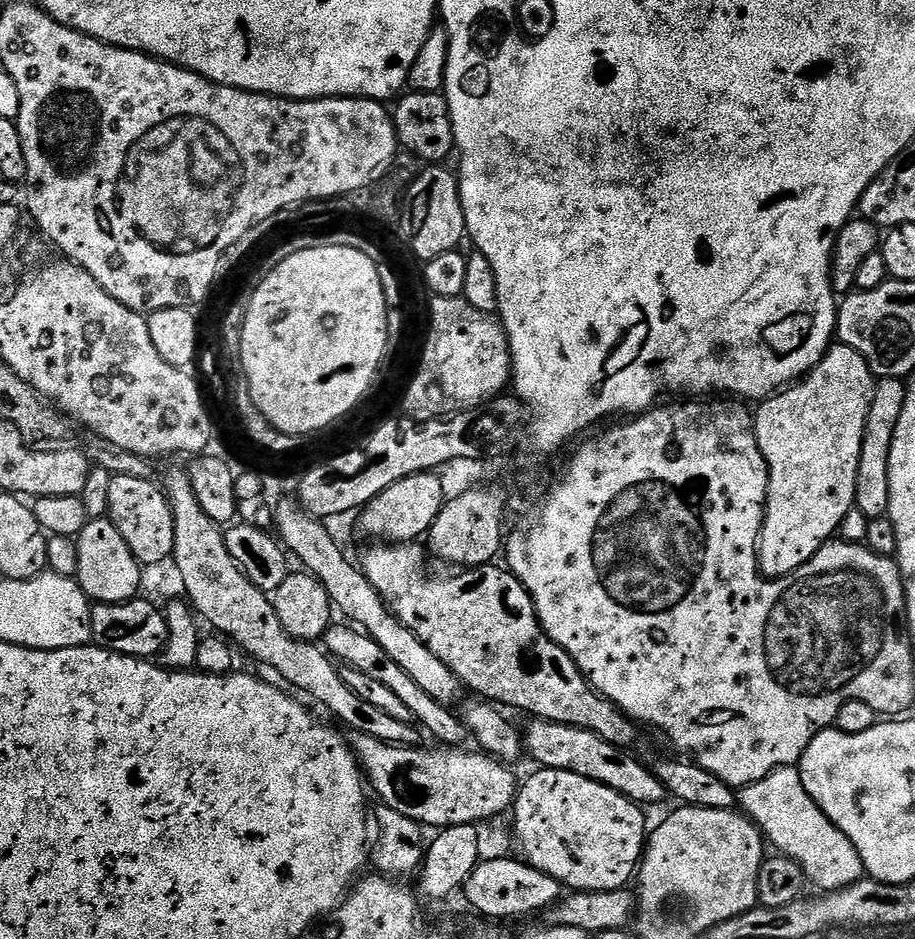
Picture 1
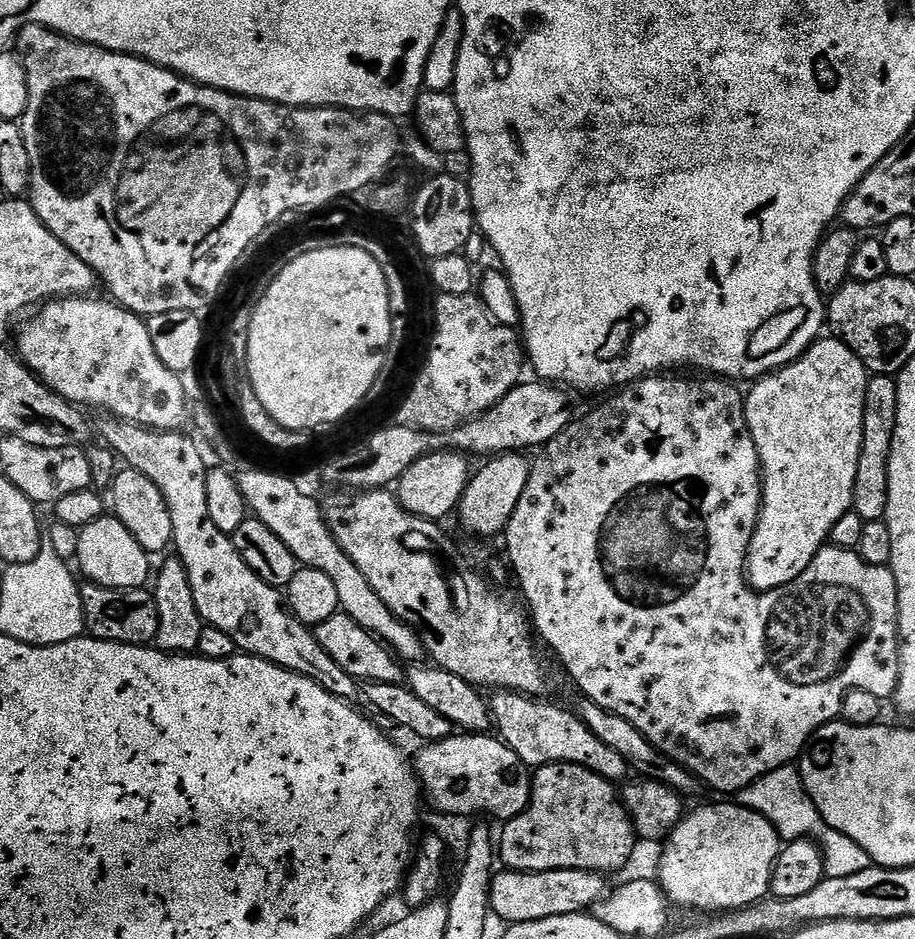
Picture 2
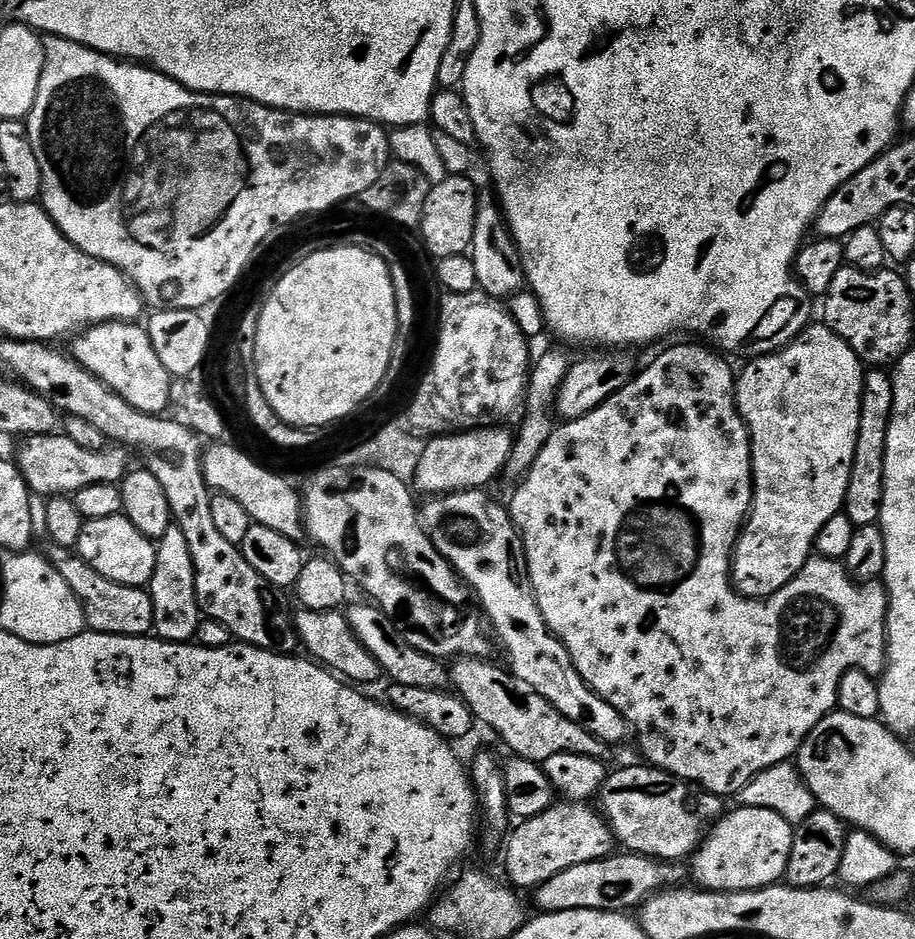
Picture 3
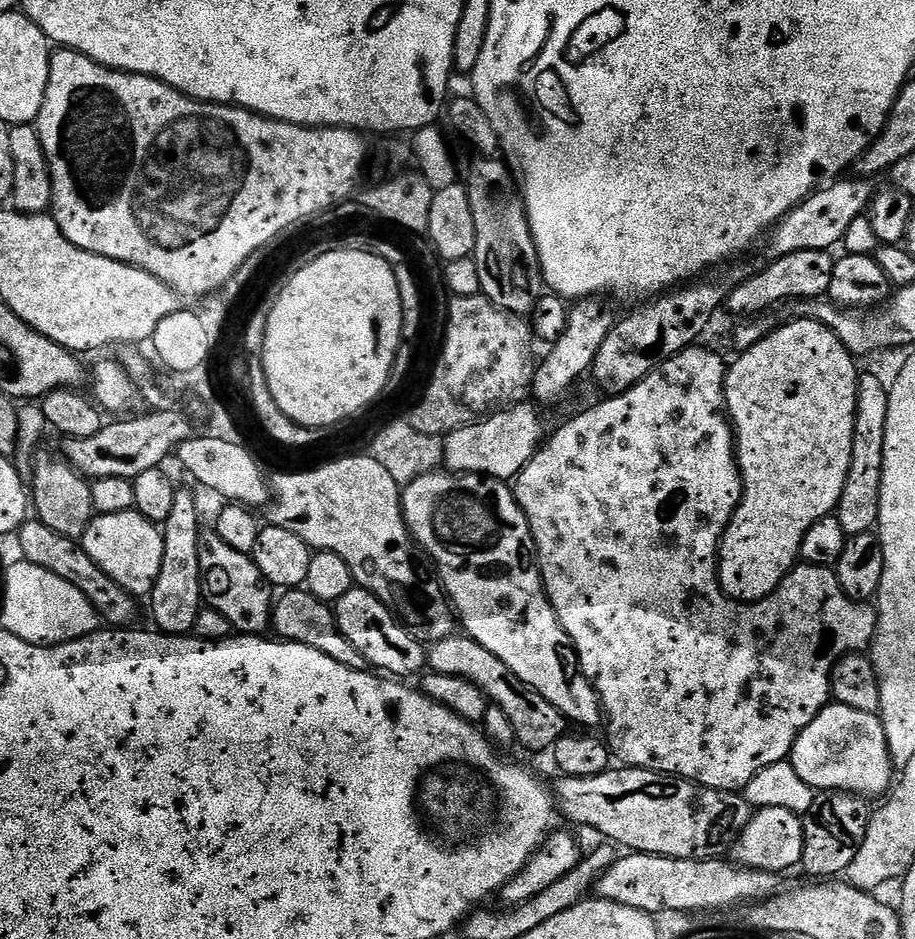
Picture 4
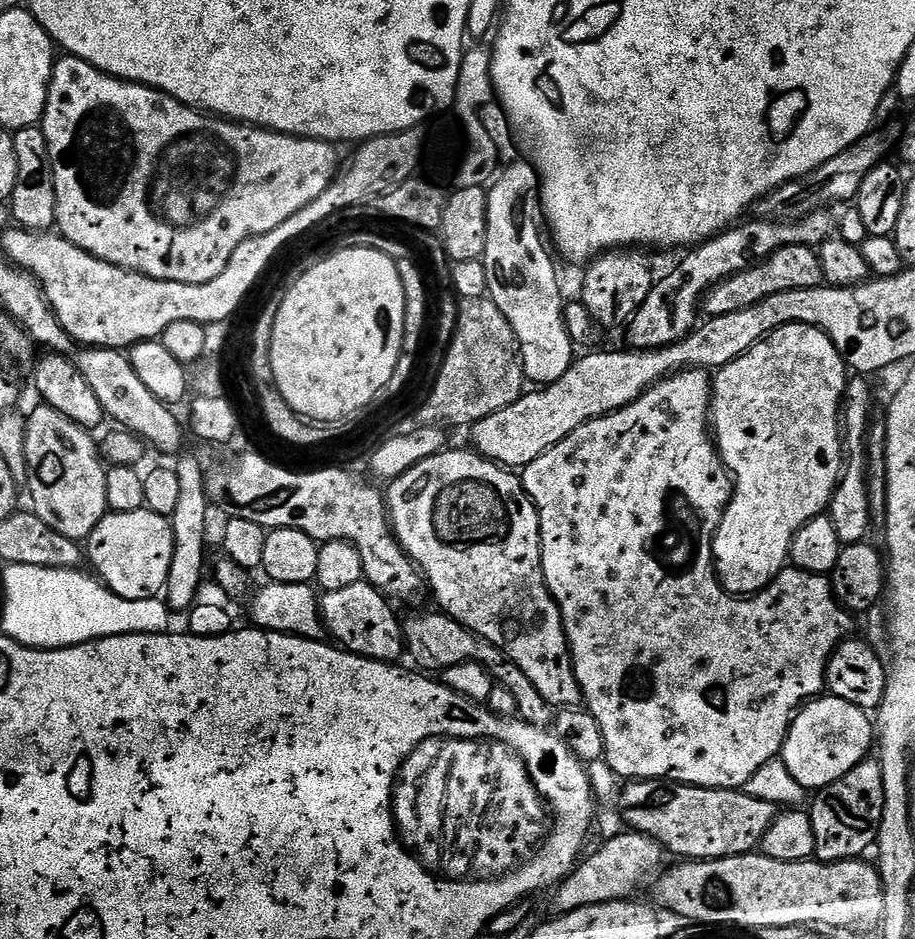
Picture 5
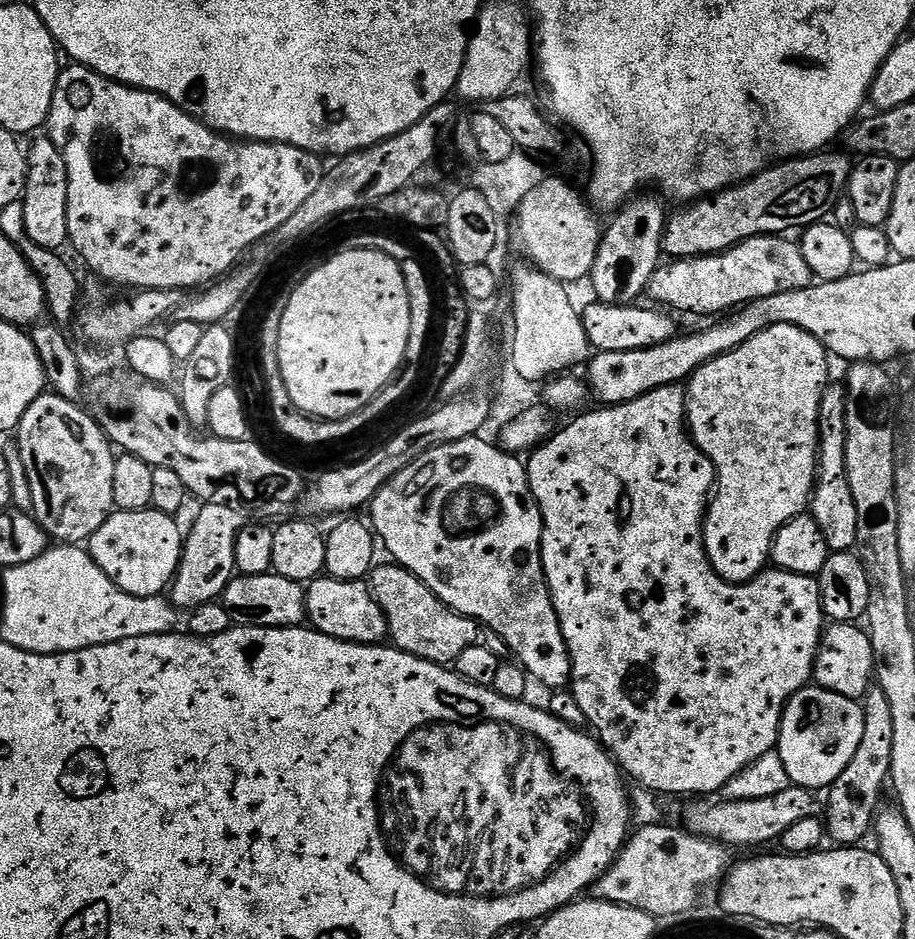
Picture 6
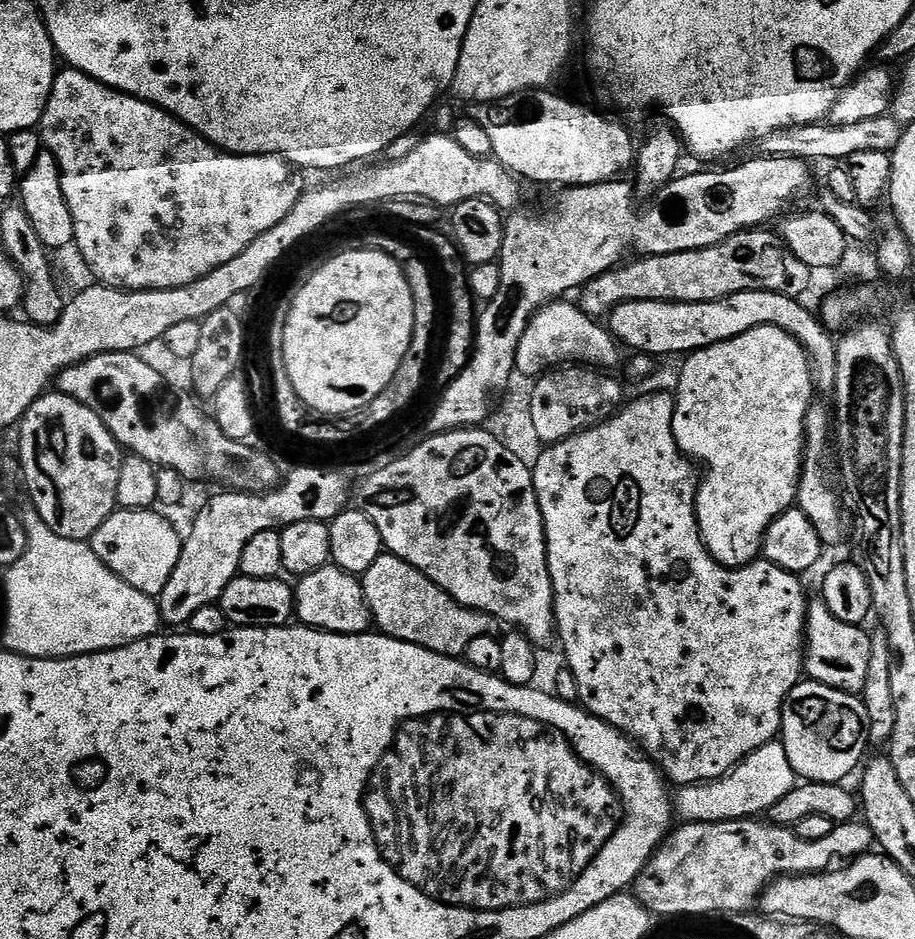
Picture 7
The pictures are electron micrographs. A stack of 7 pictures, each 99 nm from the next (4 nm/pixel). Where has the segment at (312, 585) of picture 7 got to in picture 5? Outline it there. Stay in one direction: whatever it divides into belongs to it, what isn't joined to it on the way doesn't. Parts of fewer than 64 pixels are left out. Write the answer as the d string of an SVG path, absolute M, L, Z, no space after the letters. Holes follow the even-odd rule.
M361 582L346 590L324 592L320 596L320 614L324 617L327 635L347 651L371 660L399 661L406 652L401 617L396 617L387 596L373 584Z

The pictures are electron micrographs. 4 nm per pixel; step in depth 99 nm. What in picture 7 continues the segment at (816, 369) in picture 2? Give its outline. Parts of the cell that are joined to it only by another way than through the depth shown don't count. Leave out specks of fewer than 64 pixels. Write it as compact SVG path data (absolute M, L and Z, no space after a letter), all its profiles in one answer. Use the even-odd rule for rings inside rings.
M762 325L756 329L747 330L744 334L730 338L728 341L718 342L717 345L698 349L687 357L688 360L680 368L680 381L674 387L676 409L674 410L674 438L680 451L693 461L699 462L704 468L700 489L696 492L696 521L700 527L700 536L710 554L718 563L727 568L741 568L752 563L761 555L764 546L764 535L774 522L787 508L797 503L796 495L800 489L800 472L804 468L804 423L810 406L814 403L814 385L812 362L809 360L807 350L787 333L786 330L775 328L774 325Z

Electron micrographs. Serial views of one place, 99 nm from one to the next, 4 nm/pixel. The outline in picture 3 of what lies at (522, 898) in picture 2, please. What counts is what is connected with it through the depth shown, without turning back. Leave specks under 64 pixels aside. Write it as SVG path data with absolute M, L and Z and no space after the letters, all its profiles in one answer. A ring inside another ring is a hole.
M613 854L603 856L594 862L582 862L554 874L546 882L535 888L536 904L541 913L561 912L562 910L602 910L603 912L622 912L639 909L649 896L665 887L668 872L663 863L647 856L635 854Z

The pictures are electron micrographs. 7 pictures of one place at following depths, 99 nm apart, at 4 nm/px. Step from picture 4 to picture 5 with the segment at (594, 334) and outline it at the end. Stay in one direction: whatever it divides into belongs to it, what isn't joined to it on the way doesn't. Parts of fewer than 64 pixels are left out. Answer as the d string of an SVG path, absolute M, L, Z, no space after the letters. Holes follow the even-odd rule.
M615 249L601 253L587 265L582 282L580 301L587 308L593 323L602 326L623 327L631 321L633 313L641 308L652 289L654 275L647 258L638 250Z

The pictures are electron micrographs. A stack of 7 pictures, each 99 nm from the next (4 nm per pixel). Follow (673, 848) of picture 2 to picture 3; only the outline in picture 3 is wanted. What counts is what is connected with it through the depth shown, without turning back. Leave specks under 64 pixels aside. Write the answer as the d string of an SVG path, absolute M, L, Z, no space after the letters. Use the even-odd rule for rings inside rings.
M736 806L733 812L732 809L725 811L690 857L692 876L697 880L693 881L709 892L741 892L781 883L785 879L790 862L793 831L794 825L782 818L782 814L774 814L774 810Z

